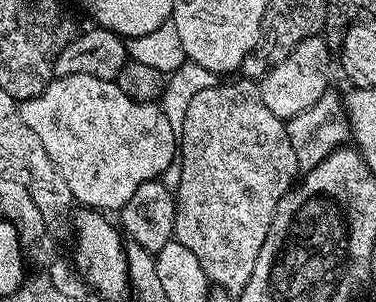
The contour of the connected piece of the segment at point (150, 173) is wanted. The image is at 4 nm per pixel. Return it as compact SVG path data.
M89 74L53 78L41 94L19 104L19 113L21 122L41 138L45 154L49 154L61 178L65 178L74 203L87 210L118 213L125 202L133 198L141 182L160 179L177 160L177 129L169 126L169 118L165 118L162 107L158 103L146 104L129 98L115 80L93 78Z

